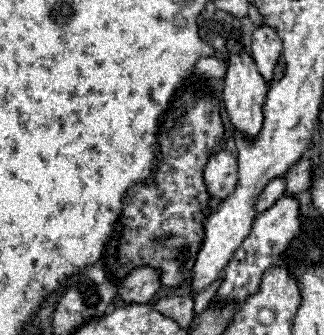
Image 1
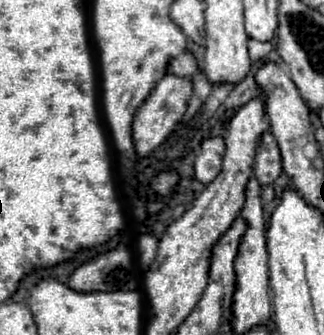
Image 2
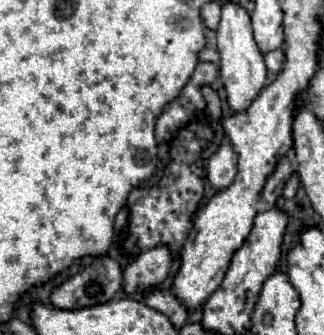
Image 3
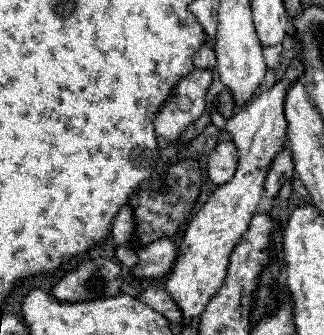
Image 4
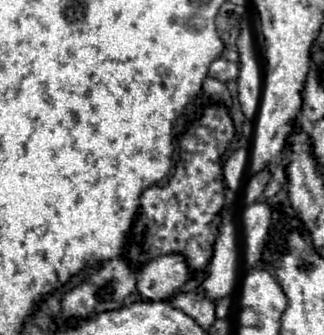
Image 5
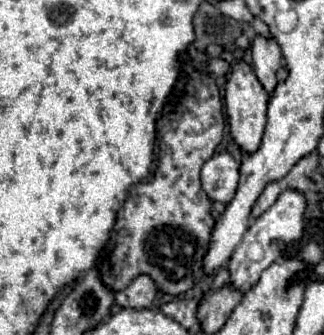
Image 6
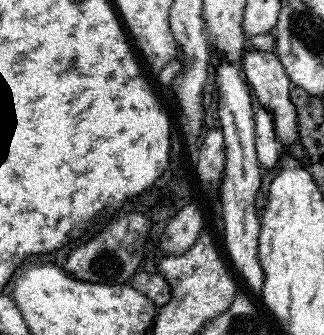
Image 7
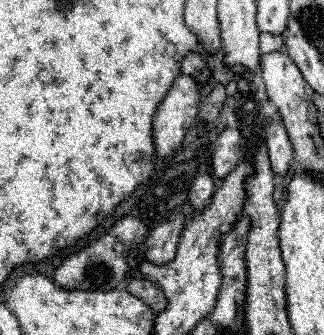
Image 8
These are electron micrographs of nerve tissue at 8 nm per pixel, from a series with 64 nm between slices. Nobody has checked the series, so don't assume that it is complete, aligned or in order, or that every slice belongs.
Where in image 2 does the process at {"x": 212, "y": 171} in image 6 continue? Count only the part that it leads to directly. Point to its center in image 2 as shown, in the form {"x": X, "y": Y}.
{"x": 209, "y": 159}

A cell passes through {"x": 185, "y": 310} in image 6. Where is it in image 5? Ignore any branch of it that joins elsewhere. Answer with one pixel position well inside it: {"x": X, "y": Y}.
{"x": 203, "y": 310}

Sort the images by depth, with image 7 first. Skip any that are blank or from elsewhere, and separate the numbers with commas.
7, 8, 2, 4, 3, 5, 1, 6

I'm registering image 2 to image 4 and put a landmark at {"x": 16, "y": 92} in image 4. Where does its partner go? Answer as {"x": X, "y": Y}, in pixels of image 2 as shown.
{"x": 37, "y": 89}

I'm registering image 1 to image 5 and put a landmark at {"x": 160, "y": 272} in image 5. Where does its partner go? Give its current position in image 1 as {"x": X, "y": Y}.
{"x": 142, "y": 272}

